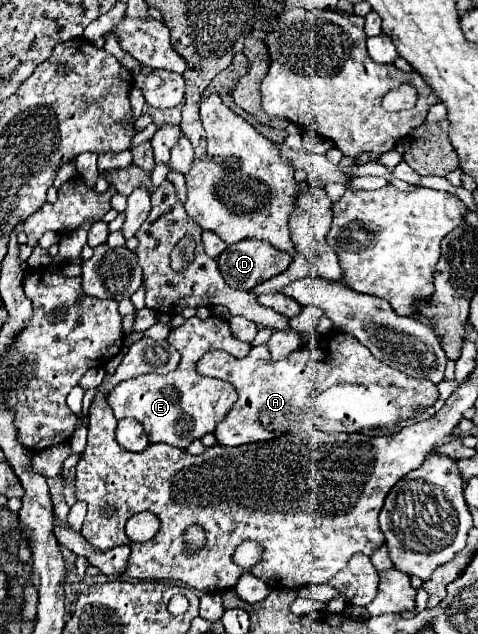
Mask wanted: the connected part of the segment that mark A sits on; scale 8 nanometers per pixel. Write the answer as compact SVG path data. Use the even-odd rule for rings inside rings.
M333 332L333 338L309 342L277 362L271 362L267 344L253 346L241 360L213 350L197 362L197 371L233 384L239 394L227 418L215 428L217 442L223 446L241 446L311 430L351 434L365 428L393 428L401 420L421 416L437 400L437 386L431 380L407 376L375 360L361 342L345 332Z

